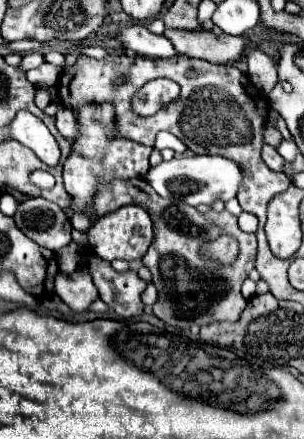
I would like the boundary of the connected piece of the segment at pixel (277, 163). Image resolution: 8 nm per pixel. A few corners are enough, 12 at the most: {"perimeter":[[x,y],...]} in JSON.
{"perimeter":[[263,146],[263,160],[265,164],[281,172],[283,158],[281,154],[269,146]]}

